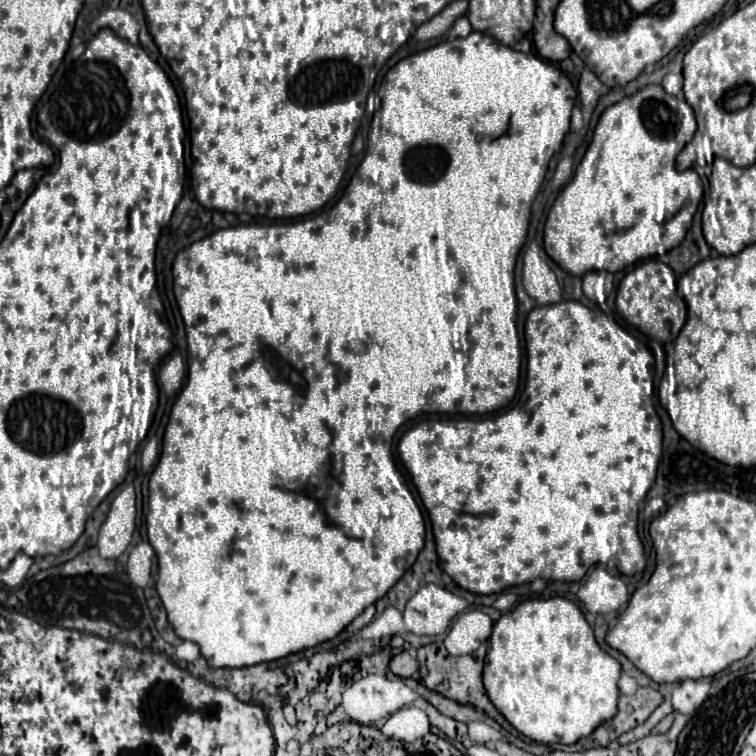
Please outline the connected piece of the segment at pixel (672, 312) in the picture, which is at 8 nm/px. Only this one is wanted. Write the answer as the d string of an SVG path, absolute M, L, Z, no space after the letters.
M655 259L644 260L628 272L616 294L616 308L628 320L628 324L640 328L650 338L660 342L676 340L680 328L686 322L686 304L677 294L677 280L673 270Z

